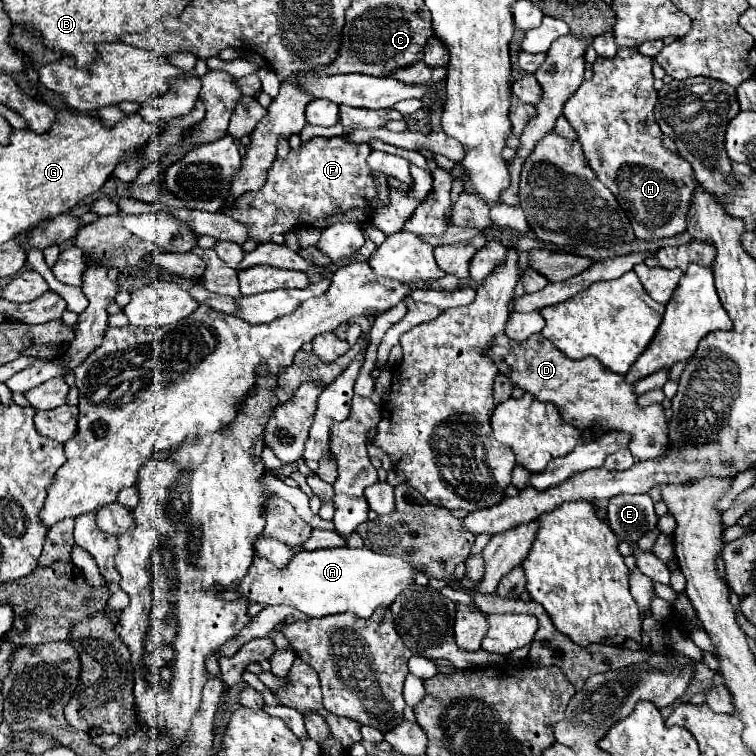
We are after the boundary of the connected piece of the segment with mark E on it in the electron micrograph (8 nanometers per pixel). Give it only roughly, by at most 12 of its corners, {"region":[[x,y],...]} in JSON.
{"region":[[617,494],[607,506],[617,536],[639,540],[657,526],[649,494]]}

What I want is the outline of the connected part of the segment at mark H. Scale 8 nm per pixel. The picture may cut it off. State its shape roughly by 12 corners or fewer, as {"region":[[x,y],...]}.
{"region":[[651,58],[593,62],[563,108],[639,240],[685,232],[691,164],[663,146]]}

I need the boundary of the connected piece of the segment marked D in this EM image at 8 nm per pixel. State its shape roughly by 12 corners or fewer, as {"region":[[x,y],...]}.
{"region":[[543,334],[495,336],[507,380],[579,430],[631,434],[637,460],[667,450],[663,406],[597,358],[571,360]]}

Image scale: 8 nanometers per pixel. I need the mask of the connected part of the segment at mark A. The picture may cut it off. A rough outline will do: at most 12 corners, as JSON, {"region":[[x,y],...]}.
{"region":[[369,548],[255,554],[227,602],[369,618],[415,568]]}

